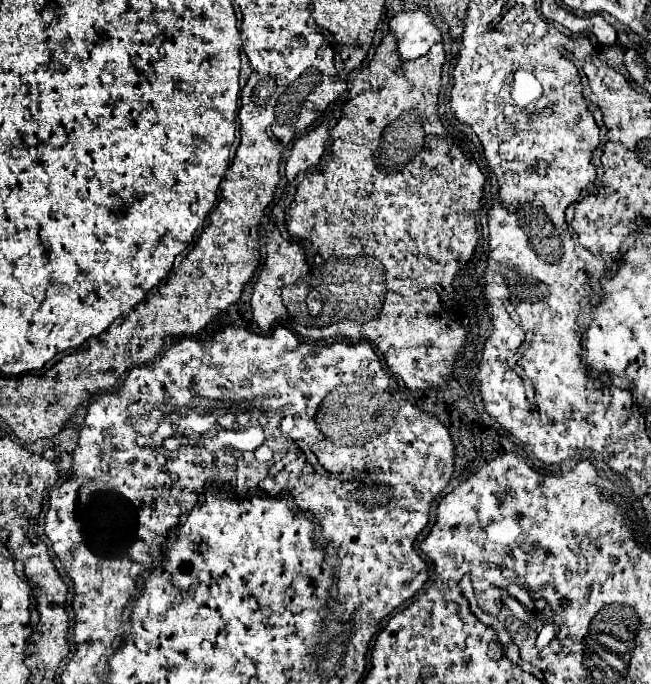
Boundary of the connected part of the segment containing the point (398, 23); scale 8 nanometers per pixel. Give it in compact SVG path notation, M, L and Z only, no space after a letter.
M420 8L398 12L390 20L390 30L398 36L398 52L404 60L428 54L430 46L442 40L442 32L434 24L432 16Z

